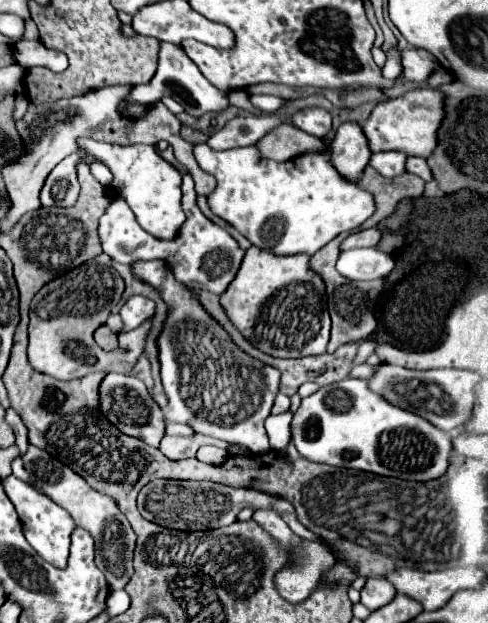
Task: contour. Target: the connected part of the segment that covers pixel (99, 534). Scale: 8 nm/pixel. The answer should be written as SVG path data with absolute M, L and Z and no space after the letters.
M29 446L27 454L23 454L23 464L25 464L27 472L31 474L31 478L35 480L35 484L41 486L43 490L47 490L47 496L53 502L57 502L61 508L65 508L77 526L85 528L93 536L95 564L99 566L99 570L105 572L105 578L107 578L111 590L125 588L125 584L129 582L129 578L135 572L133 570L135 532L133 532L131 524L127 522L127 518L123 516L123 512L119 510L117 502L111 496L93 490L85 478L81 478L69 466L55 460L49 452L45 452L37 446Z

